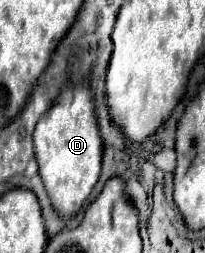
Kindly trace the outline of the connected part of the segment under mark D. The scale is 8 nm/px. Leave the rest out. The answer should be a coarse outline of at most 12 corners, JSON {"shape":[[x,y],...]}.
{"shape":[[62,89],[34,151],[54,211],[74,217],[102,163],[94,97]]}

